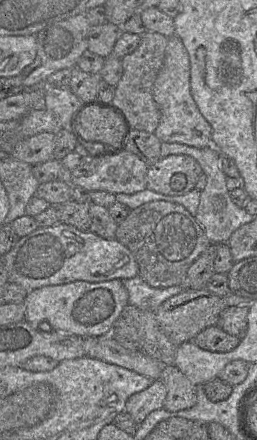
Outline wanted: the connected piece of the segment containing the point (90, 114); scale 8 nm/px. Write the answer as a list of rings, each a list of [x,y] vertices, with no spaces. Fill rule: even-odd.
[[[98,105],[85,107],[76,117],[76,131],[86,141],[104,144],[107,150],[121,147],[126,140],[124,119]]]

